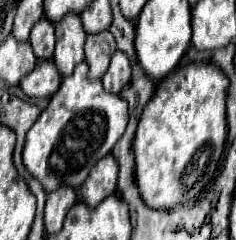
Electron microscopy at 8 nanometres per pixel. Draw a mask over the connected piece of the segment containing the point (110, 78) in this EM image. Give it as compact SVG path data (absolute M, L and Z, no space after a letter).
M116 51L112 55L110 67L106 71L106 75L102 77L104 89L110 93L120 93L128 83L130 83L130 61L122 51Z

